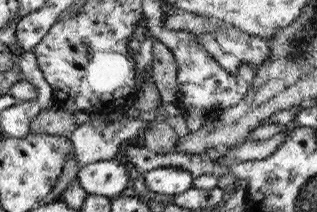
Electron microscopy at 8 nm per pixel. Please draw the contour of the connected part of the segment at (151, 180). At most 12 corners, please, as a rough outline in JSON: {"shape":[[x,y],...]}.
{"shape":[[173,165],[143,176],[156,194],[175,196],[193,187],[193,175]]}

